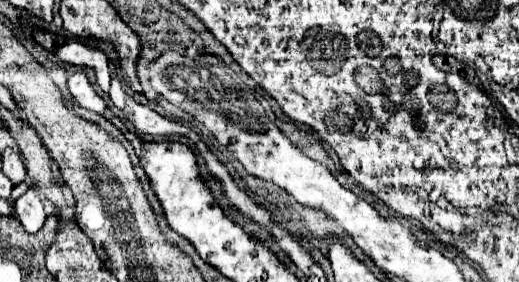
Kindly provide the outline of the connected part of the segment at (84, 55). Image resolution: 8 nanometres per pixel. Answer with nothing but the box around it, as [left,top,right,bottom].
[56,41,110,93]

